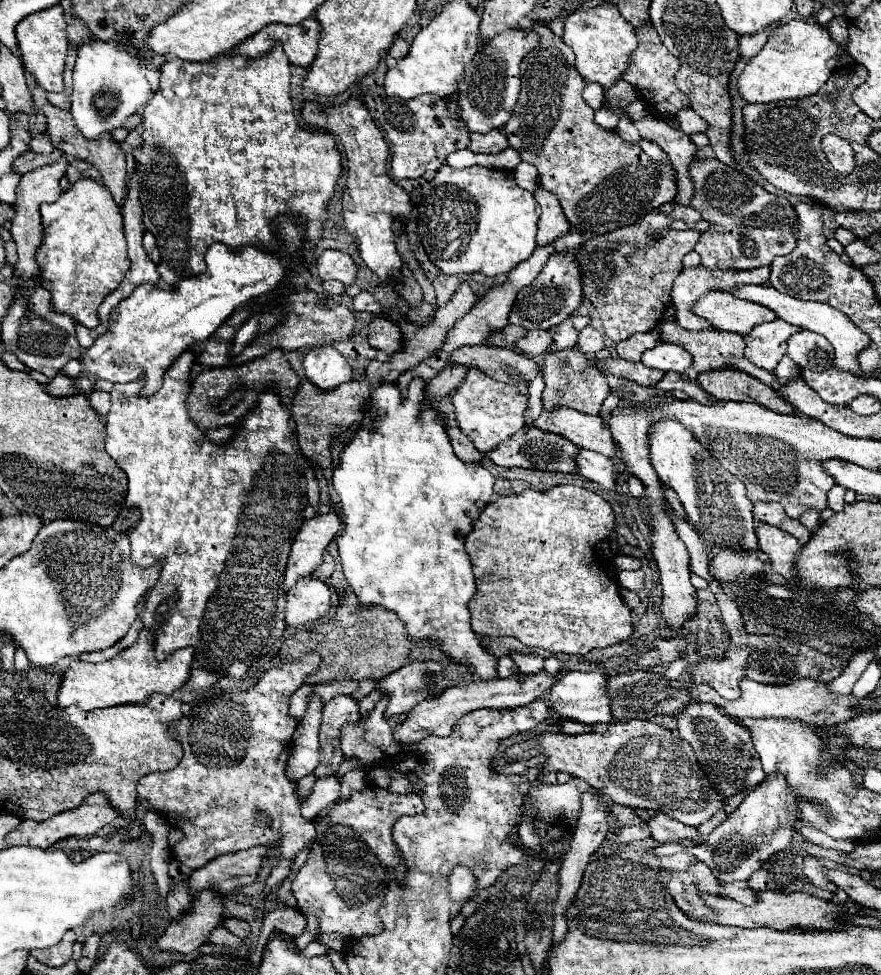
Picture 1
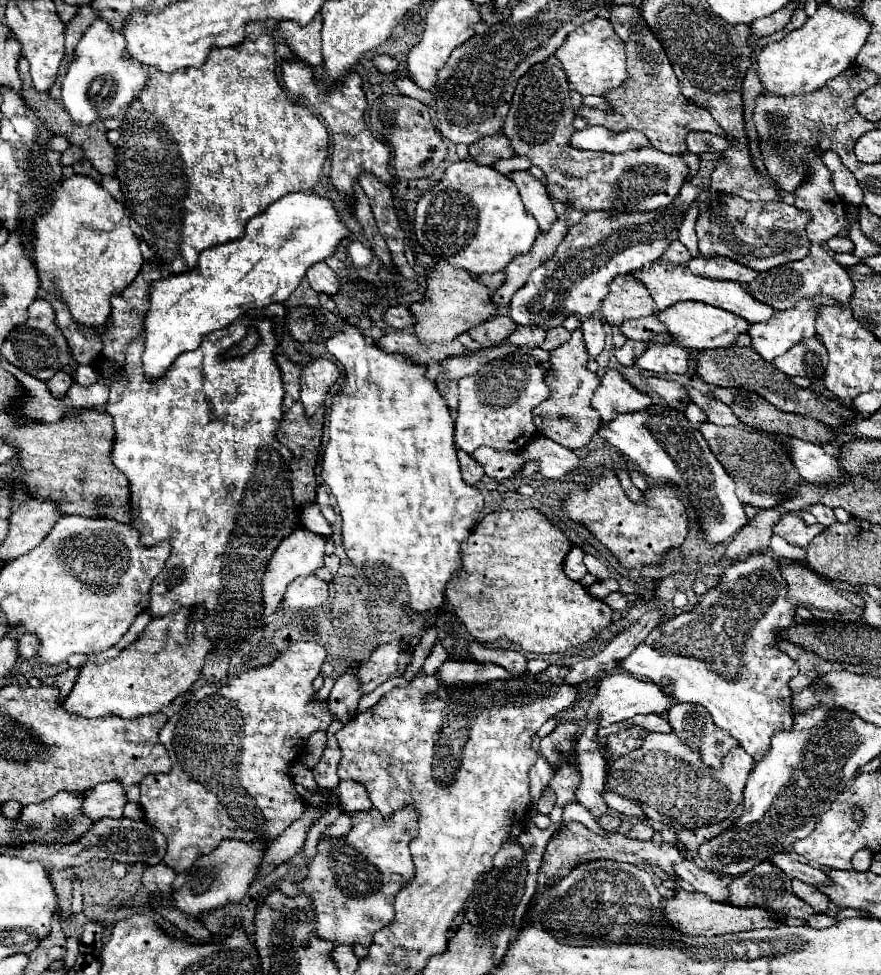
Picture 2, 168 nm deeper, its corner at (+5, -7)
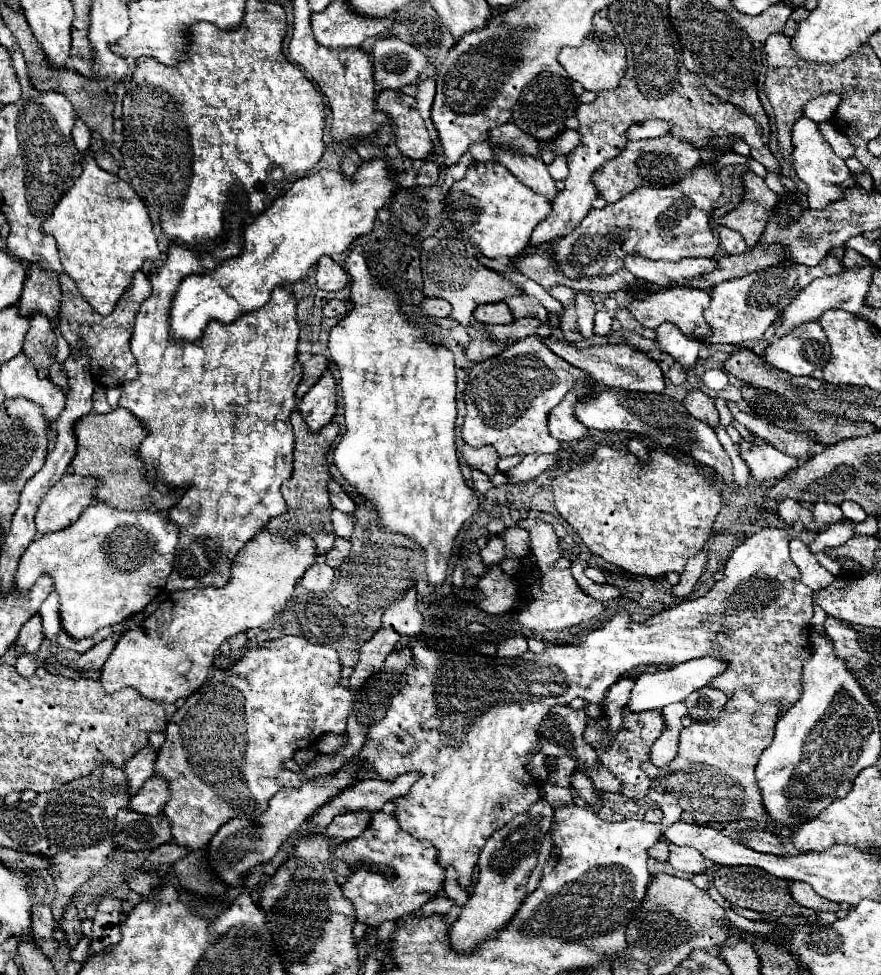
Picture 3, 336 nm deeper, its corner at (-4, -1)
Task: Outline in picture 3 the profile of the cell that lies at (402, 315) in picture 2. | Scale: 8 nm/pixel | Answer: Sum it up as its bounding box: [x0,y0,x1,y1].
[422,299,452,317]

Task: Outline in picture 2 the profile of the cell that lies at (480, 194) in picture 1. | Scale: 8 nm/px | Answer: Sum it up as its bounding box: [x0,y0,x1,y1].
[415,159,539,275]

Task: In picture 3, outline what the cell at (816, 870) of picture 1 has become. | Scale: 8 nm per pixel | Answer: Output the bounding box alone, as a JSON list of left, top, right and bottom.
[790,881,838,913]

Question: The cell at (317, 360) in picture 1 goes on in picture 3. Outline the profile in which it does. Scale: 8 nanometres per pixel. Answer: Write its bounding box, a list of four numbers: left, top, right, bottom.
[298,369,338,433]

